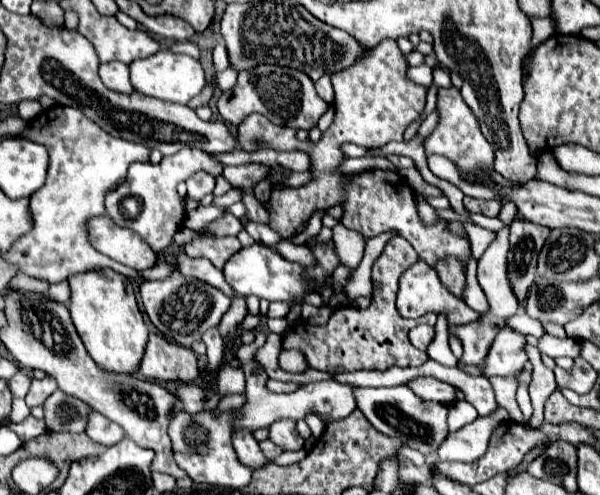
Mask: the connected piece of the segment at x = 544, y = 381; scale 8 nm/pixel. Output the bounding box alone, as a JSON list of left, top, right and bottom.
[527,346,557,428]

